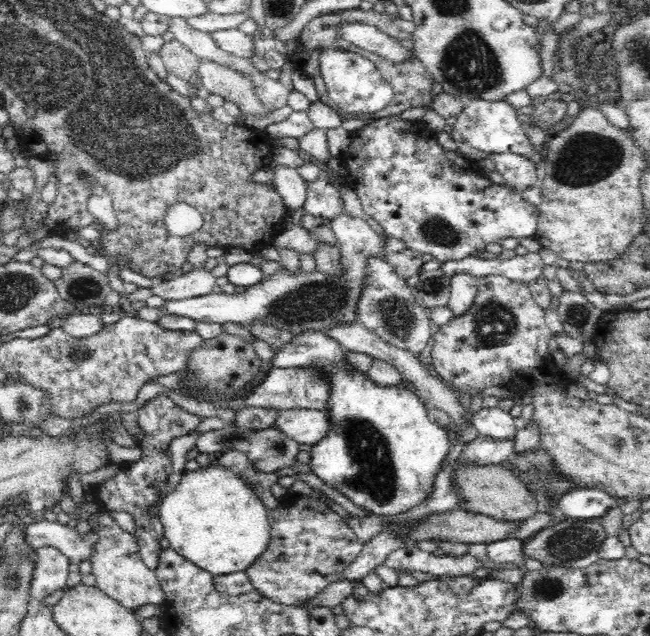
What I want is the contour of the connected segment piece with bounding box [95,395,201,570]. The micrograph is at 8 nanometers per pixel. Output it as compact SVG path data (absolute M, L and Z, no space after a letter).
M159 395L148 400L146 406L139 410L136 422L142 429L141 434L133 436L135 444L142 451L138 460L127 462L108 480L98 484L96 492L97 502L107 511L126 512L134 517L136 530L134 535L139 545L139 552L146 567L154 570L160 566L160 554L163 553L159 540L164 536L164 528L159 515L152 515L150 510L154 503L160 502L161 489L168 482L168 477L172 474L172 459L166 453L170 442L174 438L180 438L185 434L190 434L200 424L201 418L196 414L181 412L180 408L172 403L172 400L166 395Z

